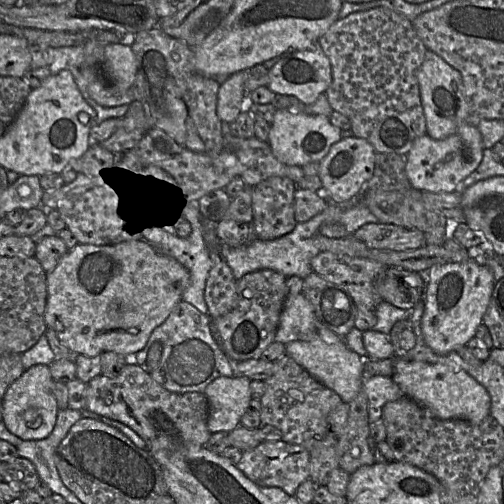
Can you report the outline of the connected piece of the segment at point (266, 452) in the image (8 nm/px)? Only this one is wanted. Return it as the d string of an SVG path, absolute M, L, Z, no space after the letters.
M283 440L262 441L255 448L243 451L236 467L259 486L281 488L287 494L295 496L299 485L310 478L310 455L302 445Z

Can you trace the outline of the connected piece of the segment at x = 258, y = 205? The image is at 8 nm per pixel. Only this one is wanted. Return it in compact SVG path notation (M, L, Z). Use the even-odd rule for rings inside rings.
M272 176L252 188L252 228L256 239L272 240L290 233L296 226L295 191L297 184L287 177Z

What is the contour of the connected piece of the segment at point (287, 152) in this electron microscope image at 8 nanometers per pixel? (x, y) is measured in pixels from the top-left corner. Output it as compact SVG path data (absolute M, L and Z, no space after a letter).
M277 109L268 137L268 144L273 155L286 165L304 166L320 162L329 152L330 147L343 137L343 131L330 122L328 117L293 113L287 109Z

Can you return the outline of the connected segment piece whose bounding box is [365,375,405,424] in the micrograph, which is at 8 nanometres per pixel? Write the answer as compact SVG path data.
M383 375L371 376L365 384L365 392L368 400L369 424L382 417L383 406L387 402L405 396L391 376Z

